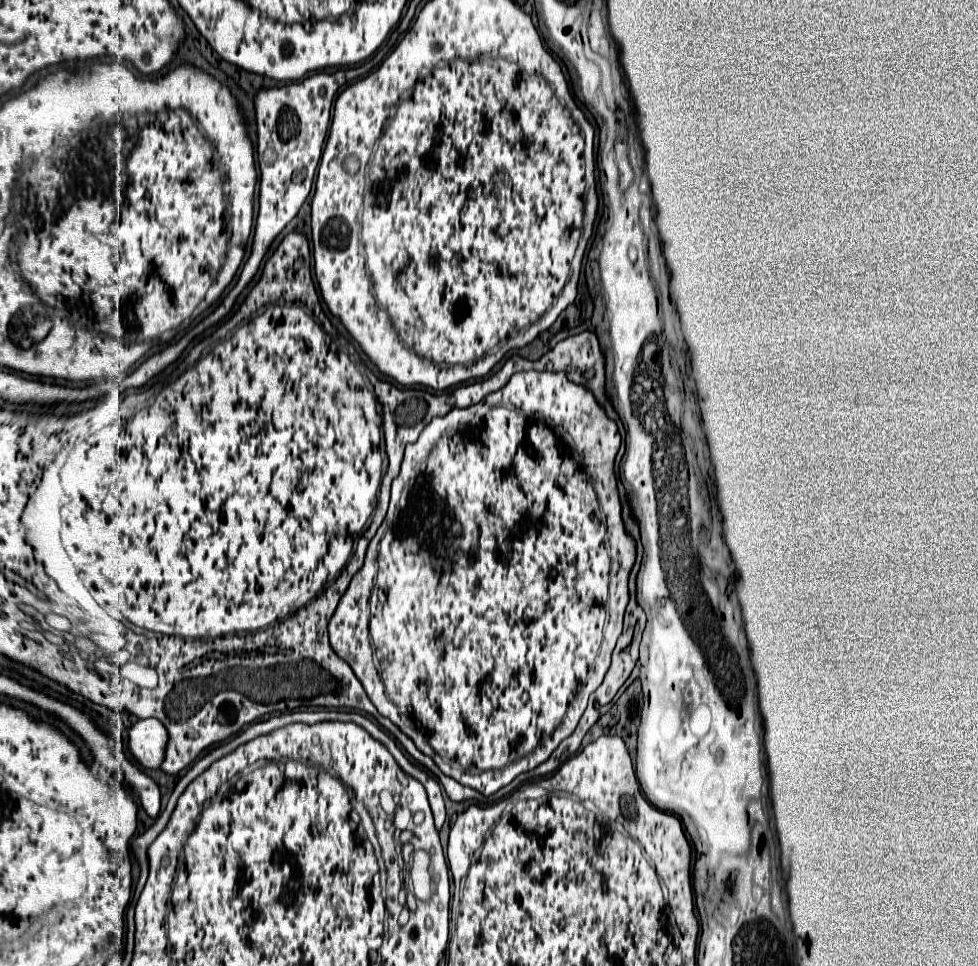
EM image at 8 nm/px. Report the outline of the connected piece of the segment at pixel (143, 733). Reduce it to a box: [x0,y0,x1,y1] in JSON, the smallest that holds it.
[128,720,166,768]

